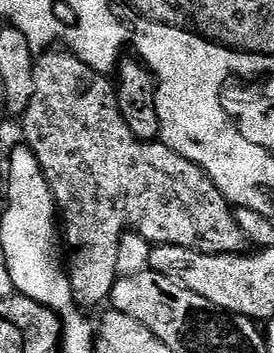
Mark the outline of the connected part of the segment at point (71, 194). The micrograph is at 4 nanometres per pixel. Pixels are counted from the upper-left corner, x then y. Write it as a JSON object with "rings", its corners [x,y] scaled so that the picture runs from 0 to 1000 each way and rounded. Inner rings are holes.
{"rings":[[[226,136],[215,139],[193,142],[190,150],[172,150],[175,144],[146,147],[128,164],[120,280],[106,280],[106,303],[77,326],[77,343],[84,343],[80,397],[113,419],[120,439],[135,439],[135,462],[150,462],[150,484],[164,484],[164,507],[193,541],[201,589],[223,618],[223,671],[237,686],[245,776],[259,793],[277,864],[321,870],[318,864],[361,864],[372,853],[380,861],[401,844],[412,813],[434,785],[434,771],[427,768],[434,674],[467,654],[511,660],[518,671],[551,686],[555,697],[628,694],[631,700],[675,700],[690,711],[719,711],[723,717],[891,714],[905,703],[909,686],[901,669],[880,654],[880,643],[865,637],[858,592],[843,572],[821,564],[821,552],[807,552],[799,533],[770,516],[763,496],[726,467],[708,467],[690,450],[646,439],[646,428],[631,428],[609,411],[580,399],[500,394],[485,382],[485,371],[471,371],[467,354],[456,351],[456,337],[442,337],[434,283],[420,266],[420,241],[409,221],[387,207],[361,207],[339,190],[325,190],[270,150],[234,144]]]}

